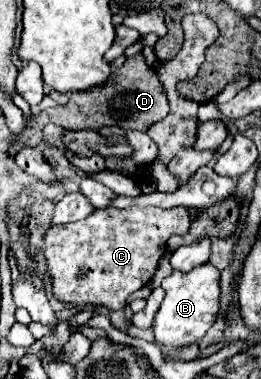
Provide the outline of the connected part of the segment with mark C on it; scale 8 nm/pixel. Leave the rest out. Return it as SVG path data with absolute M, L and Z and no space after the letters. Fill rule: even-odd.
M185 206L177 208L97 208L91 216L71 224L59 224L45 234L45 256L53 276L53 294L69 306L103 306L111 310L125 308L125 300L143 288L155 274L155 268L165 254L167 238L185 234L191 226L191 216ZM85 270L85 276L79 272Z

